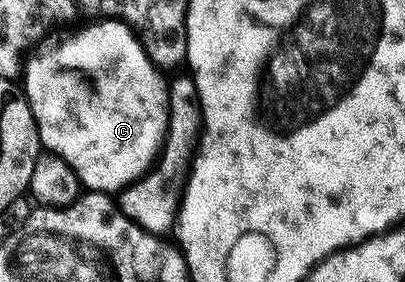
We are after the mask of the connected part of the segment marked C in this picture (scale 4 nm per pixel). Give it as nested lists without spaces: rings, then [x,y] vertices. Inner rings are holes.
[[[96,19],[85,25],[88,26],[70,34],[65,41],[60,41],[49,49],[38,50],[29,61],[27,58],[22,65],[22,88],[24,98],[30,103],[30,111],[36,120],[41,146],[49,153],[58,154],[75,171],[85,190],[116,195],[121,189],[139,180],[157,160],[156,152],[161,152],[164,135],[168,132],[168,81],[165,74],[157,69],[155,63],[146,55],[144,44],[136,36],[131,25],[119,19]]]

